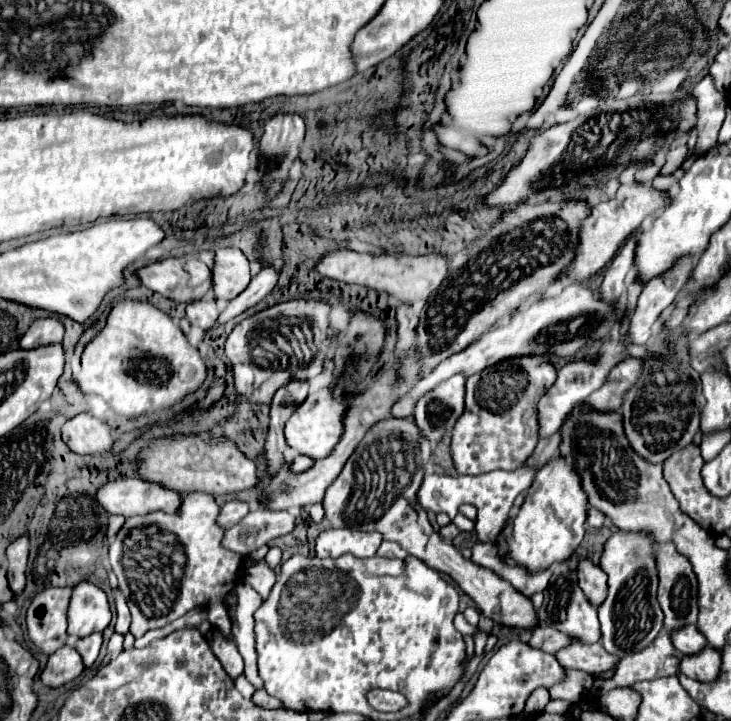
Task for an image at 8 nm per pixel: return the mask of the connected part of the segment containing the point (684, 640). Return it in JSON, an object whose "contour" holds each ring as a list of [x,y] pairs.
{"contour":[[[686,626],[686,630],[678,630],[678,634],[674,634],[674,646],[684,656],[694,656],[706,648],[706,638],[696,626]]]}

